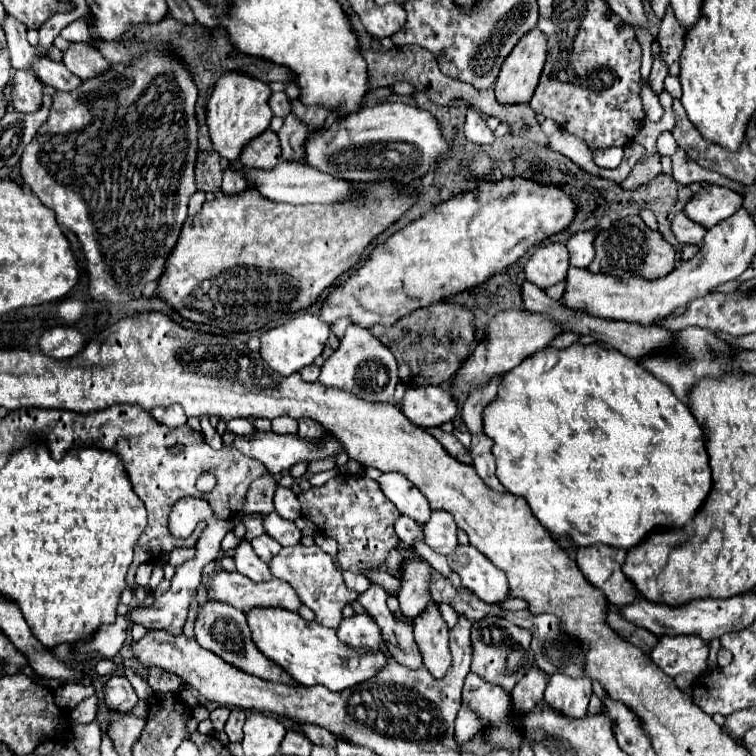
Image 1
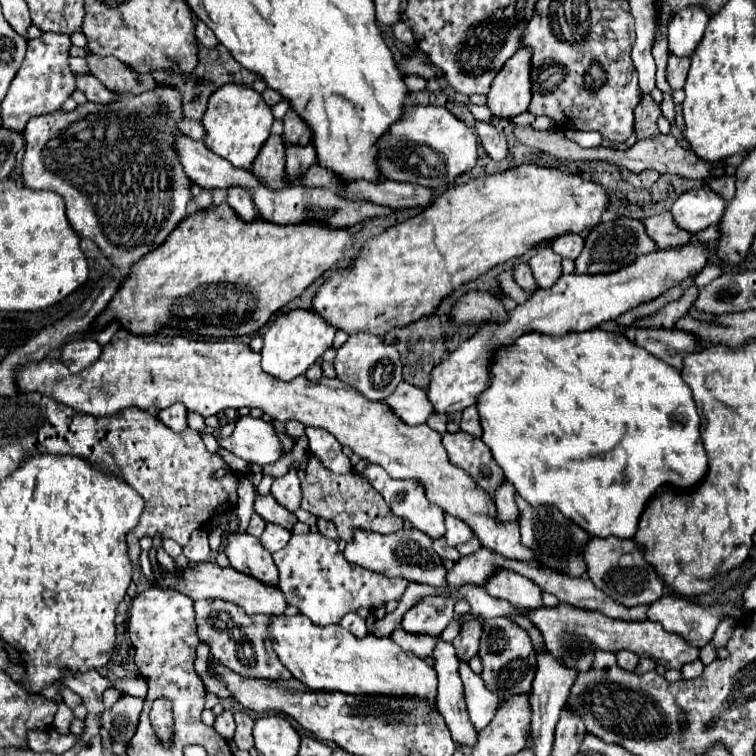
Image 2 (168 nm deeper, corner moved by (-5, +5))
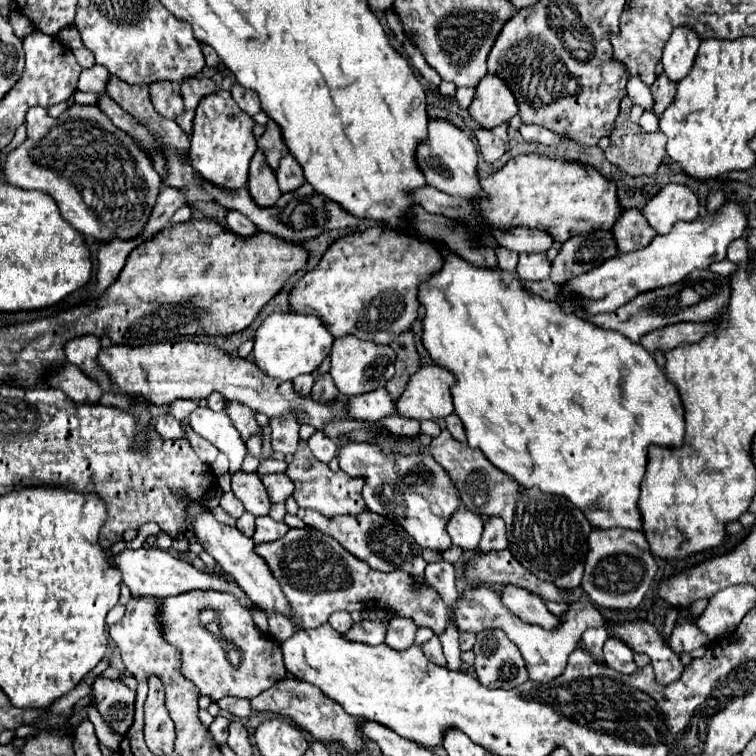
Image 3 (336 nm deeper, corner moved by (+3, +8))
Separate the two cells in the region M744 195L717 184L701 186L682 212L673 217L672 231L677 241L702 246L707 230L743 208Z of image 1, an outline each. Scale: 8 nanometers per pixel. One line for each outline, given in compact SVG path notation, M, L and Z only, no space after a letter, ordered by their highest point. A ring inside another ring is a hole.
M708 184L706 187L701 186L693 194L693 198L688 200L682 212L693 222L710 228L742 209L743 203L744 195L735 190Z
M684 212L677 213L677 215L673 217L672 231L682 246L685 244L702 246L707 230L708 227L704 227L700 225L700 223L688 219Z

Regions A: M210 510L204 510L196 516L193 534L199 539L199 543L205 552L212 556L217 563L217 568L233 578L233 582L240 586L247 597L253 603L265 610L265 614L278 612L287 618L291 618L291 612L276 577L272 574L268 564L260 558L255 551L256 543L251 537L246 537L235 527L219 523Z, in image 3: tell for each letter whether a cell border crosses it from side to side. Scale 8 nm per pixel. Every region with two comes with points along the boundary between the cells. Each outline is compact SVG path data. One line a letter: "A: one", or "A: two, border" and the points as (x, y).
A: one

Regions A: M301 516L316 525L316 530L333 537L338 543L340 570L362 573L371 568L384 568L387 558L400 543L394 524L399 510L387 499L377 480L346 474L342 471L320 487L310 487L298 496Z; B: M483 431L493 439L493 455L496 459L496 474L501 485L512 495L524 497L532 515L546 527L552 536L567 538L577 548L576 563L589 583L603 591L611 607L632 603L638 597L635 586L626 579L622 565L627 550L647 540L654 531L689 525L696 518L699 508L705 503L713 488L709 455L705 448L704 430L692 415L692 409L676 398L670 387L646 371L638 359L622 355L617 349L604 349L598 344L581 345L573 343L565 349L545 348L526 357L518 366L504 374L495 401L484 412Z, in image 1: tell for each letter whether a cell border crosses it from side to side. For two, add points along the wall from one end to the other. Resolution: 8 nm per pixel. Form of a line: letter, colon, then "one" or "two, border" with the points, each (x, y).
A: one
B: two, border (577, 548), (579, 546), (601, 543), (626, 550)

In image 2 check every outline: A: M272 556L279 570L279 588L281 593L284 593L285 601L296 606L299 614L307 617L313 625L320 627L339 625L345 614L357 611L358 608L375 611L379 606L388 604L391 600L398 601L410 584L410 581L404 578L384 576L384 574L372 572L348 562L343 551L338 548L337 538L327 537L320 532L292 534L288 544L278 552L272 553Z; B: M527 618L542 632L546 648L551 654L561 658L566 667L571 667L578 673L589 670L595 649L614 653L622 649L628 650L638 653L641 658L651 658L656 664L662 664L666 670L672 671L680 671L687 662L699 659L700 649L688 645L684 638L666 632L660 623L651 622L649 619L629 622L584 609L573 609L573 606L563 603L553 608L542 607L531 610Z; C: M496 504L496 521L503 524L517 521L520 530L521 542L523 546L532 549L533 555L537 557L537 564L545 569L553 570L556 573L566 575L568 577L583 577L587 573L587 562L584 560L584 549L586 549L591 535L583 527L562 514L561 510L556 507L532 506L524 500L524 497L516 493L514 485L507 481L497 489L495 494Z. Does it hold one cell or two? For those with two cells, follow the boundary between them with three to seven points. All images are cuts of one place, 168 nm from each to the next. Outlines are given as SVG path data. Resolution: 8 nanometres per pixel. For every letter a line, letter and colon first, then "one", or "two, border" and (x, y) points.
A: one
B: one
C: two, border (515, 492), (514, 501), (518, 511), (517, 520)

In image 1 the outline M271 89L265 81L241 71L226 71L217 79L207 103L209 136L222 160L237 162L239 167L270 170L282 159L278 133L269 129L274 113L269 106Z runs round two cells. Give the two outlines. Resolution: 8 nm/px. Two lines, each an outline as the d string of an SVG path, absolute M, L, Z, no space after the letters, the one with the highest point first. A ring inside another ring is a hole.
M226 71L217 79L207 103L207 123L213 150L222 160L237 162L245 144L270 127L274 116L269 106L271 95L268 83L241 71Z
M267 128L263 133L245 144L237 163L239 167L270 170L282 159L282 147L278 133Z

